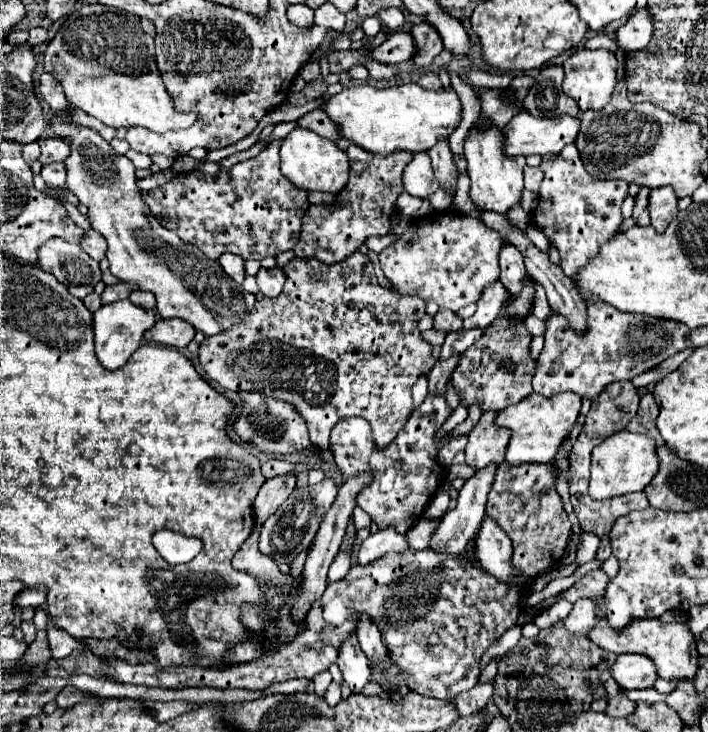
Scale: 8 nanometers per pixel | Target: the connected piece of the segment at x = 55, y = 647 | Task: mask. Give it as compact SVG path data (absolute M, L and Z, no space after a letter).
M58 627L48 629L48 641L50 641L50 649L52 649L52 659L64 659L70 653L80 651L84 647L82 641L74 639L66 631L60 631Z

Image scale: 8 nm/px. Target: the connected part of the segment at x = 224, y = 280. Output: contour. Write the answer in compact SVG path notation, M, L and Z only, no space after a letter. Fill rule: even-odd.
M68 113L56 115L50 121L50 129L72 147L66 159L66 187L88 207L92 229L108 241L106 259L110 261L112 275L120 281L136 283L142 291L154 293L156 311L162 319L184 319L206 335L216 335L242 323L256 303L254 295L234 283L218 261L208 259L196 245L184 243L174 231L168 231L156 221L140 197L132 161L126 155L114 153L108 141L96 131L76 127Z

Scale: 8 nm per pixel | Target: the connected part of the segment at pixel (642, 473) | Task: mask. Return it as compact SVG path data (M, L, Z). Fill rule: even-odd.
M620 431L604 439L592 451L592 477L588 493L594 499L608 499L616 495L640 493L644 487L656 477L660 467L660 459L656 453L656 443L648 435Z

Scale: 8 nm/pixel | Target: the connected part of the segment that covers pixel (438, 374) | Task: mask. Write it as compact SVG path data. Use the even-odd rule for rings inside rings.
M452 355L450 359L438 361L438 363L432 367L432 371L428 373L428 383L430 383L428 391L430 391L430 393L444 393L444 391L446 391L446 383L450 381L452 371L456 369L458 361L460 361L460 355Z

